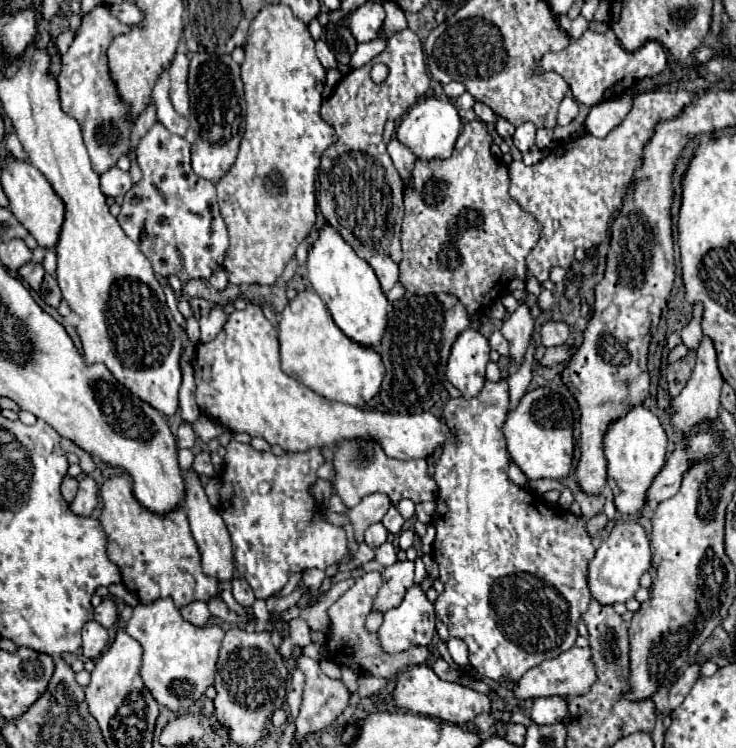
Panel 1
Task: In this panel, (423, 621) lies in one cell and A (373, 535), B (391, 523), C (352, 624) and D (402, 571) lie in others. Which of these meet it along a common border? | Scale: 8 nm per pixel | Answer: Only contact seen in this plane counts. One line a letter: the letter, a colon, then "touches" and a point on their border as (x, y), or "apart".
A: apart
B: apart
C: touches (398, 652)
D: touches (400, 602)

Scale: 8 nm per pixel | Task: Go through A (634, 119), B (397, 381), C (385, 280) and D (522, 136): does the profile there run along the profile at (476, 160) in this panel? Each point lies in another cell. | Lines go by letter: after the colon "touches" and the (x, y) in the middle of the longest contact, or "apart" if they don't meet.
A: touches (525, 212)
B: touches (447, 294)
C: touches (398, 272)
D: apart

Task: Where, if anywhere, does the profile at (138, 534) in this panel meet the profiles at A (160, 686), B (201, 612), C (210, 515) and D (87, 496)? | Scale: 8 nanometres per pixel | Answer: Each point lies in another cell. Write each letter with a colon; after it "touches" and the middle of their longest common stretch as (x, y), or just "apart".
A: touches (162, 598)
B: touches (193, 602)
C: touches (198, 548)
D: touches (98, 495)

